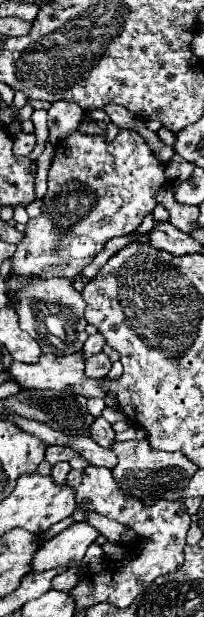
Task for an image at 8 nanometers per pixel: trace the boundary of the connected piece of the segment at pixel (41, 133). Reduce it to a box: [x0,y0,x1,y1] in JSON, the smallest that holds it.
[29,110,47,162]

